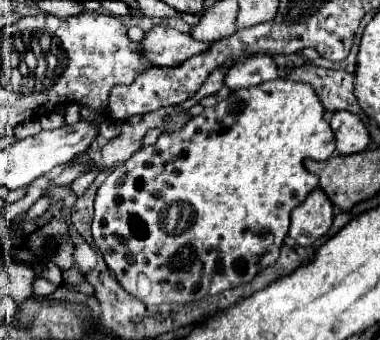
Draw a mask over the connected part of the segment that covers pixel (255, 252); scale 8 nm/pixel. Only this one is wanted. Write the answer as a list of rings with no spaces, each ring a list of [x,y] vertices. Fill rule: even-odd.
[[[278,77],[272,81],[266,81],[258,87],[250,89],[236,89],[226,99],[222,99],[216,107],[204,109],[200,115],[192,117],[180,131],[172,131],[172,135],[160,135],[158,141],[150,147],[142,147],[122,165],[114,167],[114,171],[108,175],[108,179],[98,187],[96,201],[94,201],[94,219],[92,219],[92,237],[102,253],[108,269],[114,273],[118,283],[134,297],[138,297],[142,303],[148,305],[162,305],[162,303],[190,303],[200,301],[208,295],[222,293],[230,287],[236,287],[240,283],[252,281],[254,275],[276,263],[280,247],[284,243],[284,237],[288,235],[290,227],[290,213],[292,209],[302,203],[316,187],[318,179],[304,167],[306,157],[316,159],[330,159],[336,153],[336,139],[332,135],[332,127],[328,123],[324,103],[316,95],[310,83],[292,81],[286,77]]]

